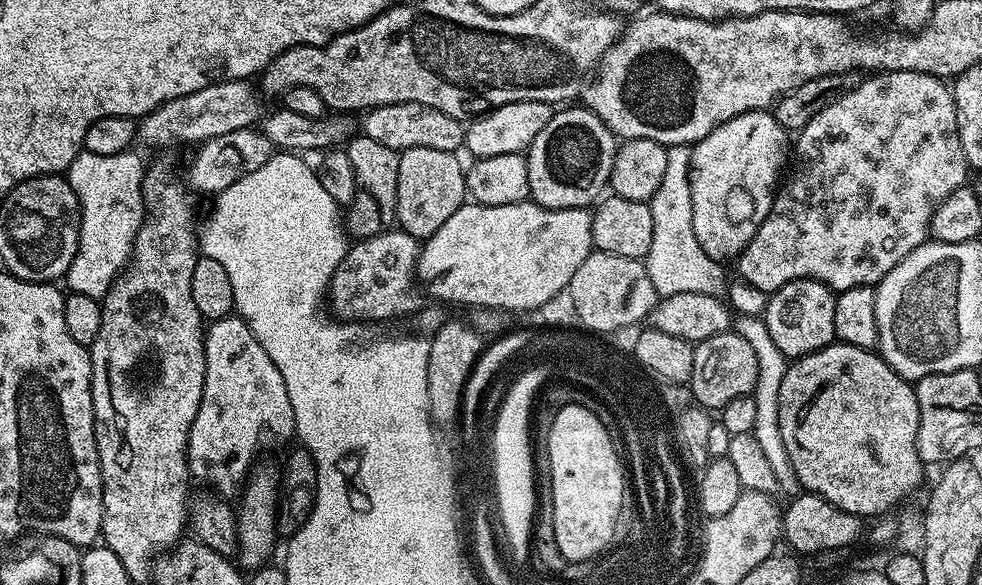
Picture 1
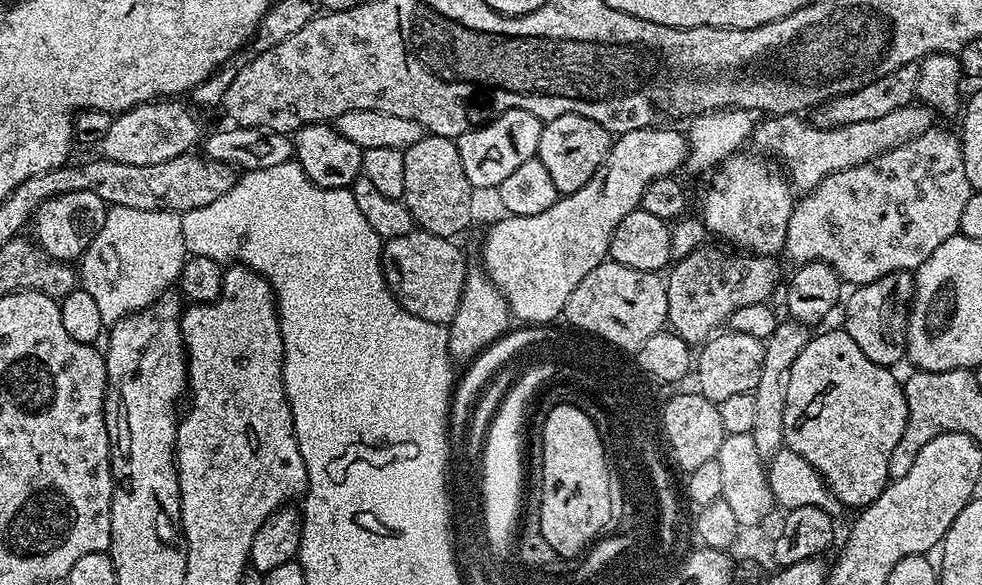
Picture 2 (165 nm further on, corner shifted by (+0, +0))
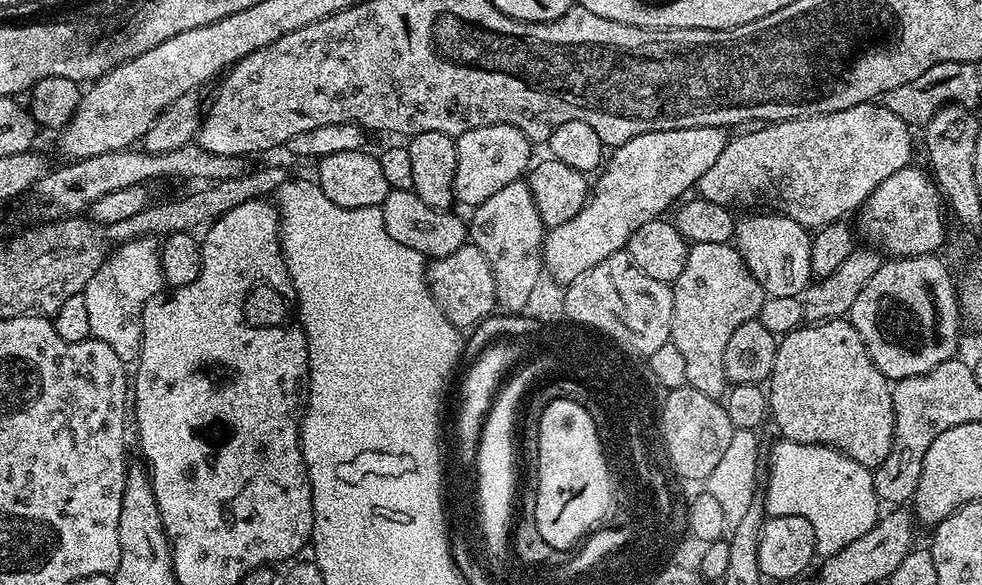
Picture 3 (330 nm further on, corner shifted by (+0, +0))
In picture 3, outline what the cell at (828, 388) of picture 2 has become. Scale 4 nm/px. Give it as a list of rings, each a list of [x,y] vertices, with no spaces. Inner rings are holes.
[[[847,319],[812,322],[779,337],[774,370],[766,381],[771,419],[780,427],[779,435],[799,444],[825,444],[837,448],[854,462],[875,470],[890,454],[894,434],[894,406],[890,382],[874,366],[858,330]]]

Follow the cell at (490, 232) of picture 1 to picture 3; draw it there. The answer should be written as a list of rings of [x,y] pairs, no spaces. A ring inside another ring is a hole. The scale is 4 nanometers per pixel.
[[[714,126],[658,130],[638,134],[638,138],[630,138],[630,142],[619,145],[613,151],[616,153],[607,157],[603,171],[595,177],[588,203],[570,218],[570,222],[547,229],[542,245],[542,264],[547,275],[567,286],[578,274],[586,274],[586,270],[610,258],[610,254],[625,251],[638,226],[663,217],[668,207],[671,209],[688,194],[683,192],[697,187],[702,174],[718,162],[718,154],[727,146],[730,136],[726,133],[724,128]]]

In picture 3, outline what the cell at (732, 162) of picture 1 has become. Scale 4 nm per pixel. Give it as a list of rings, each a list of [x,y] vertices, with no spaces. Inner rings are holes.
[[[756,214],[745,215],[748,217],[737,223],[734,233],[736,251],[744,259],[750,274],[754,274],[754,278],[762,286],[765,294],[778,298],[799,296],[813,279],[810,266],[812,236],[809,229],[794,222],[788,216],[779,214],[768,214],[772,216],[752,215]]]

